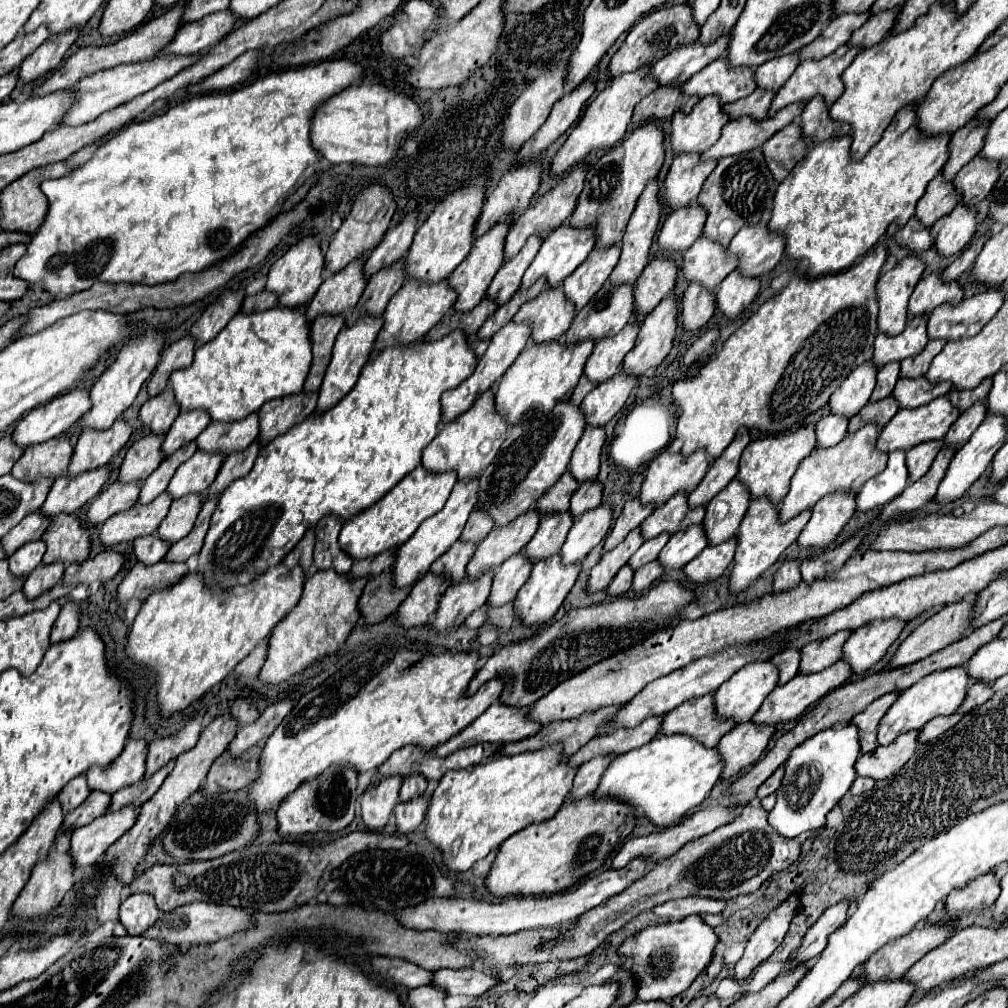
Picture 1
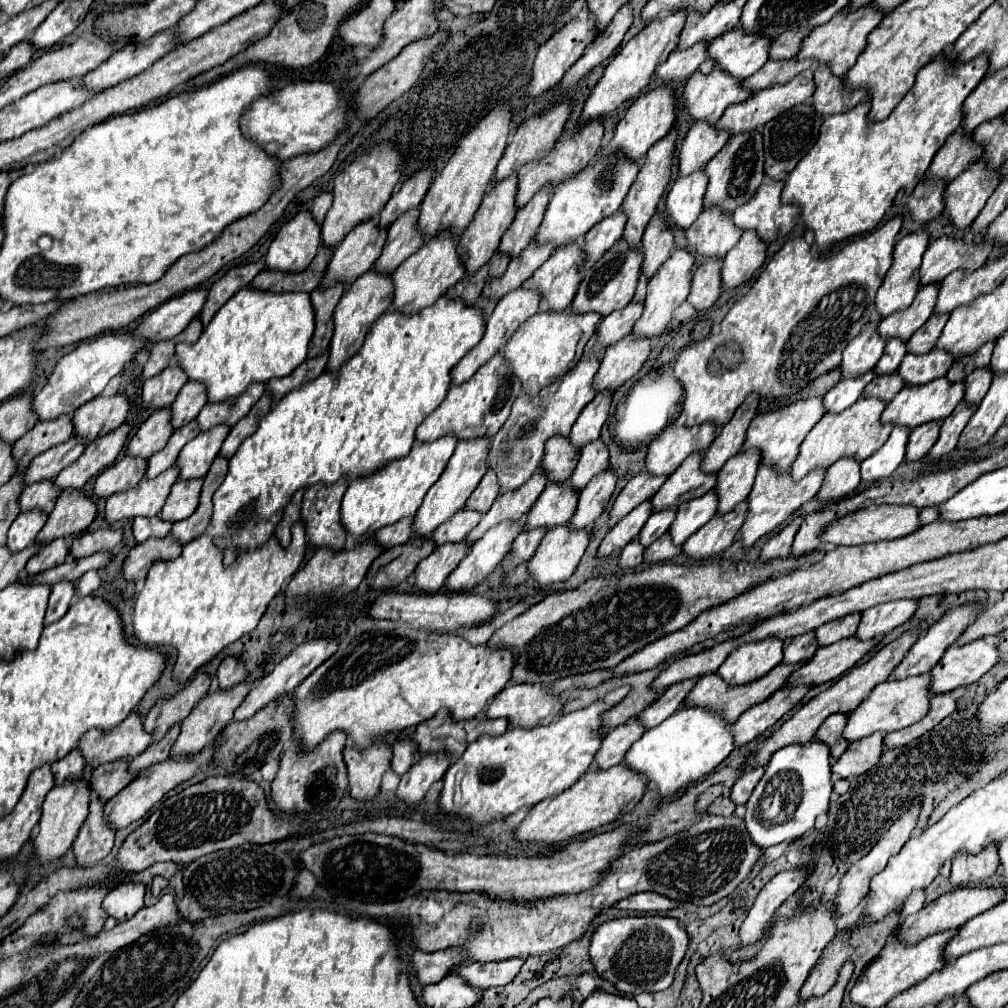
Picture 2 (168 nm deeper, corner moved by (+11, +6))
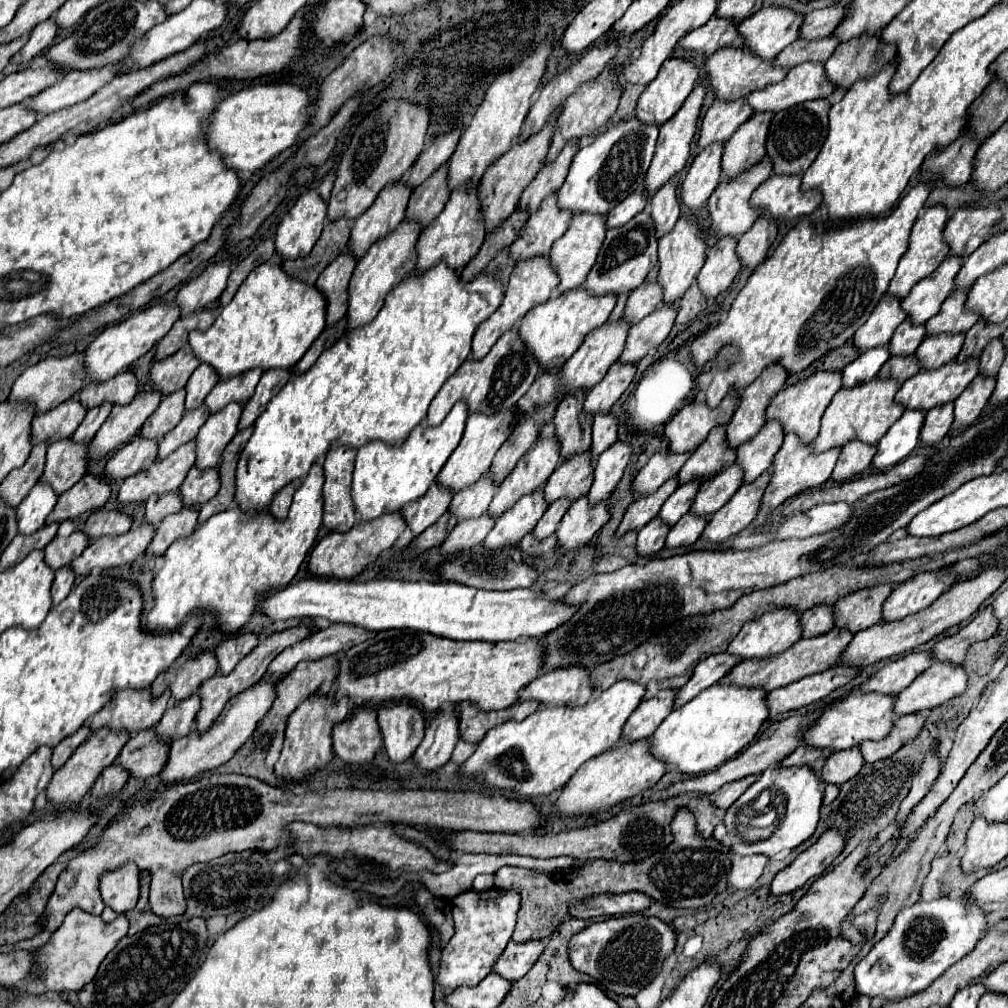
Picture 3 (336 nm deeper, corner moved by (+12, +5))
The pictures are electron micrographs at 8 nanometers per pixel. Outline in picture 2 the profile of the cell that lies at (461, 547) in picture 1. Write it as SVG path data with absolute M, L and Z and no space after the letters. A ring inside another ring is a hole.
M460 510L456 516L452 516L446 524L442 524L440 528L434 530L432 540L436 542L436 546L442 546L446 542L462 542L466 538L466 534L480 522L480 512L472 512L472 510Z

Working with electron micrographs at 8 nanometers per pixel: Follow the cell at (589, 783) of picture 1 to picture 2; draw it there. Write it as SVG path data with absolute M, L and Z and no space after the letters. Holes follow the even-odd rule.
M626 722L622 726L616 726L614 730L610 730L598 752L594 754L594 762L592 766L598 770L606 770L610 766L616 766L618 762L622 762L626 750L644 734L642 724L640 722Z

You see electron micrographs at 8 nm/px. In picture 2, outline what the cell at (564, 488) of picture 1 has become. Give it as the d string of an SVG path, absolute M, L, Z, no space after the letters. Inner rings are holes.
M554 436L554 438L550 438L546 442L546 454L544 454L544 460L542 460L542 472L548 476L550 482L564 484L574 472L578 456L580 456L578 448L570 446L568 438Z

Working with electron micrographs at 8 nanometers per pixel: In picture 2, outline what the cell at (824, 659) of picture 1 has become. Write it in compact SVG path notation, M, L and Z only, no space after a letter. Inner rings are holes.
M850 614L846 618L840 618L840 620L834 620L834 622L828 622L820 628L816 628L818 648L830 646L830 644L834 644L838 640L844 640L848 636L854 636L858 622L860 622L860 614Z

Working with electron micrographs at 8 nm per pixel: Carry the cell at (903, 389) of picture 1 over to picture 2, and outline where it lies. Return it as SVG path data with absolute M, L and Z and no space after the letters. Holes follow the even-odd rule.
M930 350L924 356L906 354L902 364L898 366L898 376L904 380L906 386L922 386L936 378L946 376L950 366L952 366L952 360L950 356L946 356L946 352Z

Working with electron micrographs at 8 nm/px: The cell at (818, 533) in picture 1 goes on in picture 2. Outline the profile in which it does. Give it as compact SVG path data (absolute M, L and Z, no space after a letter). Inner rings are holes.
M838 460L826 470L824 484L816 494L818 502L836 502L844 496L852 496L860 486L860 464L856 460Z

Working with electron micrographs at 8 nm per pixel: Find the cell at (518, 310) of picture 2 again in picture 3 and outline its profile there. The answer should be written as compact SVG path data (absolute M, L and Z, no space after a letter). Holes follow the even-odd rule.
M537 255L537 257L531 257L531 259L525 259L525 261L519 261L513 271L511 271L511 279L509 279L509 285L507 285L507 293L505 293L505 299L503 303L499 305L499 309L487 317L479 329L475 331L475 337L473 337L473 351L471 351L471 357L477 359L477 357L485 357L485 353L489 353L489 349L495 345L495 341L509 329L513 327L529 309L533 309L535 305L543 303L549 299L553 287L557 287L557 273L553 273L553 265L549 265L549 257L547 255Z

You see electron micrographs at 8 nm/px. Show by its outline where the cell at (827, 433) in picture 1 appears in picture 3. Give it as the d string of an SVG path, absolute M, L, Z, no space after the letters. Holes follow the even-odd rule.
M889 345L867 349L865 353L861 353L853 363L849 363L843 369L843 387L859 385L859 383L873 379L889 357L891 357Z

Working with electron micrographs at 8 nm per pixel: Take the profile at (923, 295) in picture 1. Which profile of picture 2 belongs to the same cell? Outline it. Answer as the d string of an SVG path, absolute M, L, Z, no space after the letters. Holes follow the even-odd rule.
M938 238L924 252L920 266L920 284L928 286L942 282L954 270L974 272L986 262L990 252L992 246L984 242L974 244L966 240Z

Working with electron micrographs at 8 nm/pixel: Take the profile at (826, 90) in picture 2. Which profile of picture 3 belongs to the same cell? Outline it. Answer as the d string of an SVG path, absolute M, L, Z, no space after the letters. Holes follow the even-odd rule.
M857 37L857 41L839 43L835 53L827 59L825 71L827 77L843 87L849 89L857 79L869 77L881 69L881 65L889 63L895 53L895 45L883 43L879 47L881 37Z

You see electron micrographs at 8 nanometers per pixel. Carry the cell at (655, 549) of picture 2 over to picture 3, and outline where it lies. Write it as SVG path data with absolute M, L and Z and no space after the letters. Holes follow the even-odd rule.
M691 511L685 513L677 521L677 525L671 529L671 533L667 535L667 547L687 547L687 545L693 545L701 537L707 521L709 521L709 517L699 517L695 513L691 513Z

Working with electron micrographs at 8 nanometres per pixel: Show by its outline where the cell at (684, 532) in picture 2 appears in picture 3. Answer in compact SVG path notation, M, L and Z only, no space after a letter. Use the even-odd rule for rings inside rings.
M733 463L729 469L723 469L721 473L701 483L701 489L695 497L691 511L699 515L709 515L719 511L735 495L741 483L743 483L741 469L737 469L737 463Z

